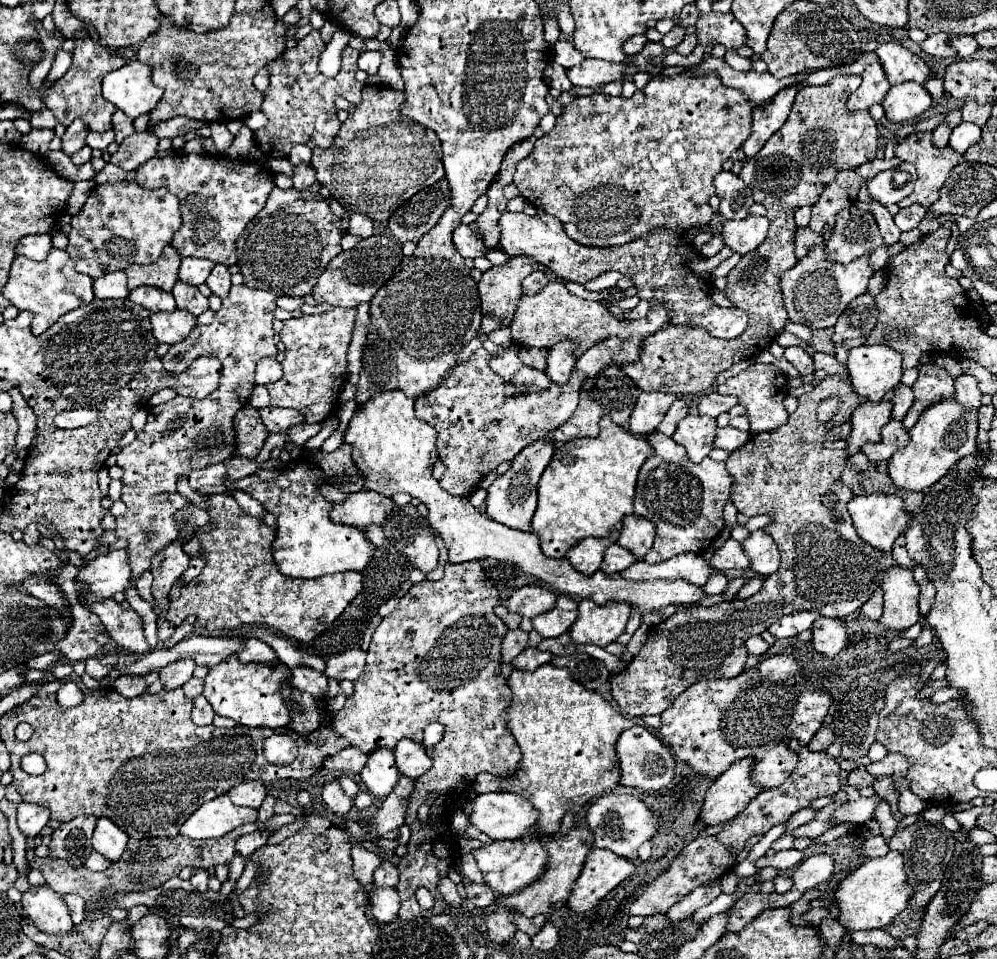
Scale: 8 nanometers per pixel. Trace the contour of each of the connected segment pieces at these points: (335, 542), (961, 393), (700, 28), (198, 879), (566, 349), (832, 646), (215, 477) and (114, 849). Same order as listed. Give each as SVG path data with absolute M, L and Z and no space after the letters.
M309 455L293 461L289 469L283 467L275 481L261 481L257 475L251 475L241 481L224 483L227 494L237 490L245 491L277 517L273 559L283 575L319 579L337 571L363 571L375 553L375 547L365 539L365 535L359 533L359 529L331 521L329 513L333 503L321 495L321 487L317 487L321 483L325 483L325 473Z
M957 375L955 377L955 399L965 409L977 409L981 407L981 391L977 387L977 379L971 375Z
M707 13L697 21L697 41L701 45L725 45L727 49L737 49L745 43L745 27L731 13Z
M197 869L195 873L193 873L193 877L191 877L191 883L193 883L193 887L197 889L197 891L207 891L207 879L209 879L209 875L207 875L207 871L205 869Z
M563 339L549 349L545 371L549 373L549 377L555 383L565 383L569 379L569 373L577 361L575 349L577 349L577 341L573 341L573 339Z
M819 617L813 623L811 631L813 631L813 647L825 657L837 655L847 643L847 627L845 621L841 619Z
M217 463L217 465L207 465L201 469L193 469L189 475L189 483L193 489L201 489L207 485L221 485L225 481L225 465Z
M103 817L103 819L97 821L97 827L95 827L95 833L93 833L91 845L105 859L117 861L123 855L123 851L125 851L127 839L129 837L127 837L125 831L121 831L113 821L109 821L109 819Z

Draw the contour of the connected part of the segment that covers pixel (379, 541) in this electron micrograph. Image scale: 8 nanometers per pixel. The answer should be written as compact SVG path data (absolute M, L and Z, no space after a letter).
M370 525L367 529L367 536L376 548L388 547L389 542L385 537L382 527Z

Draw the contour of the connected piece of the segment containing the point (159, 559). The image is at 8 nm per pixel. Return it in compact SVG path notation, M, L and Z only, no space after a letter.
M177 537L173 543L169 543L165 549L161 549L153 561L151 561L151 573L153 573L153 599L157 603L155 611L167 613L167 595L169 589L173 585L173 581L177 577L181 577L181 573L187 571L189 565L189 557L181 547L181 539Z

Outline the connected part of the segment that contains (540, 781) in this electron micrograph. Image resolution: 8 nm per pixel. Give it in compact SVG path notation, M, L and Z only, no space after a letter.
M541 665L533 673L513 669L507 685L513 691L507 729L513 733L523 757L513 777L479 774L476 791L523 795L539 811L539 833L557 833L565 811L579 813L589 799L615 791L619 785L615 743L633 721L617 713L599 693L573 681L567 669L553 665Z

